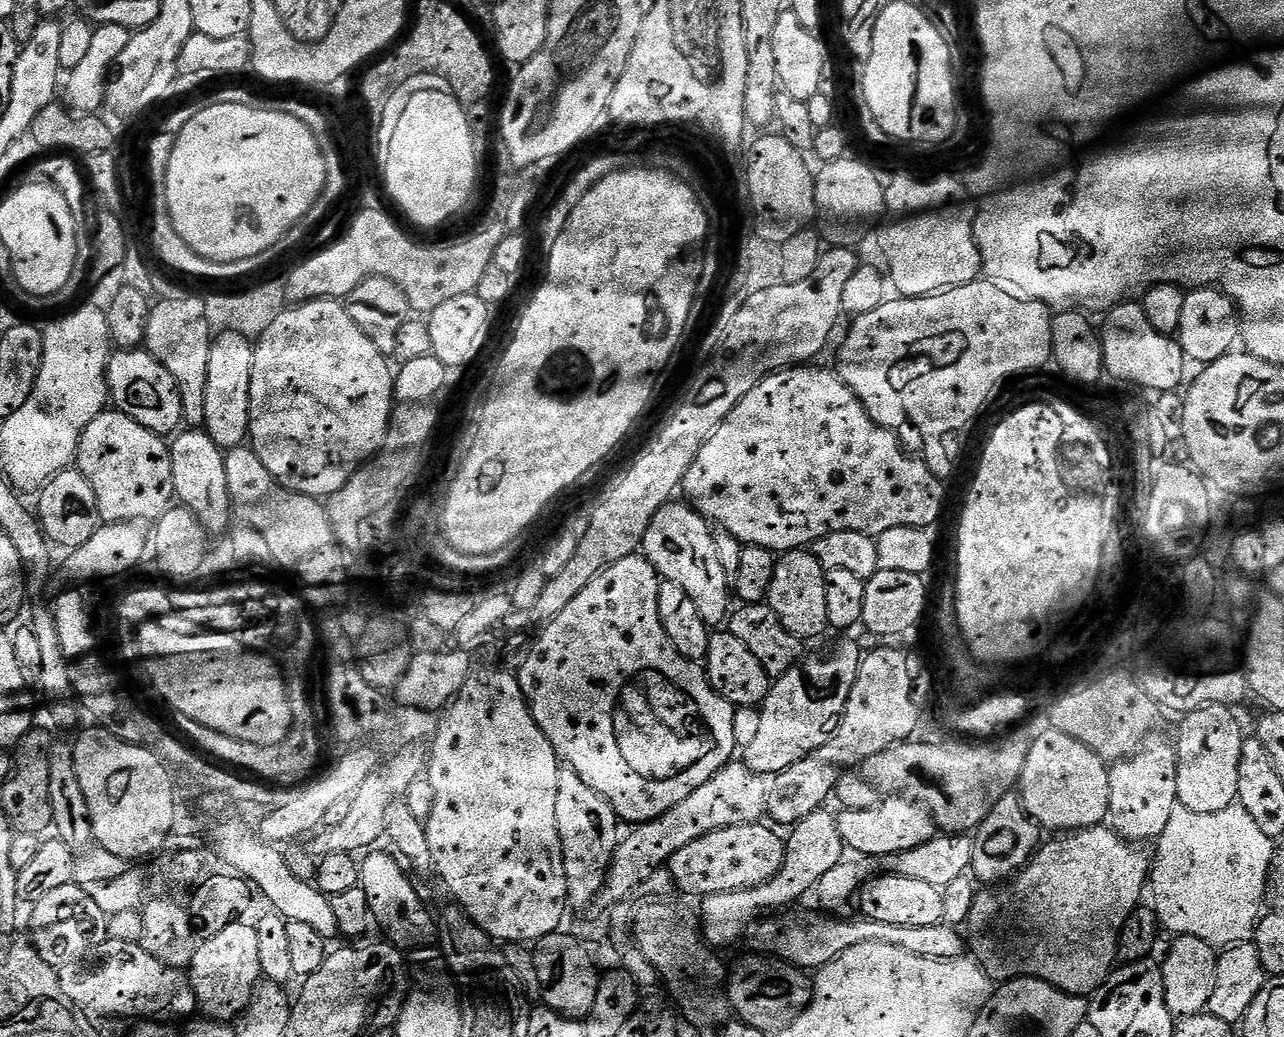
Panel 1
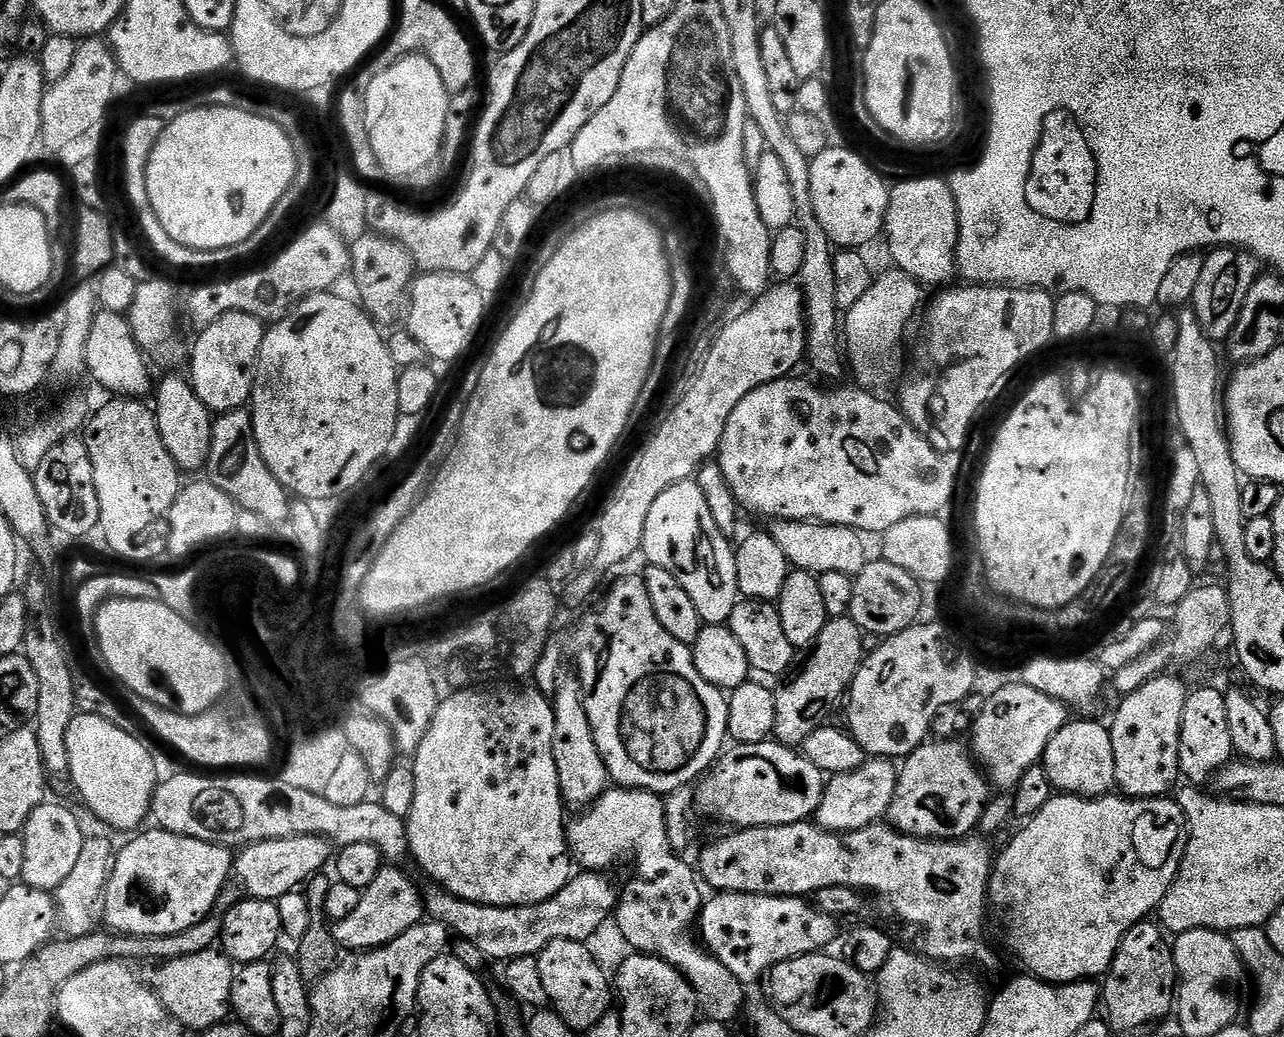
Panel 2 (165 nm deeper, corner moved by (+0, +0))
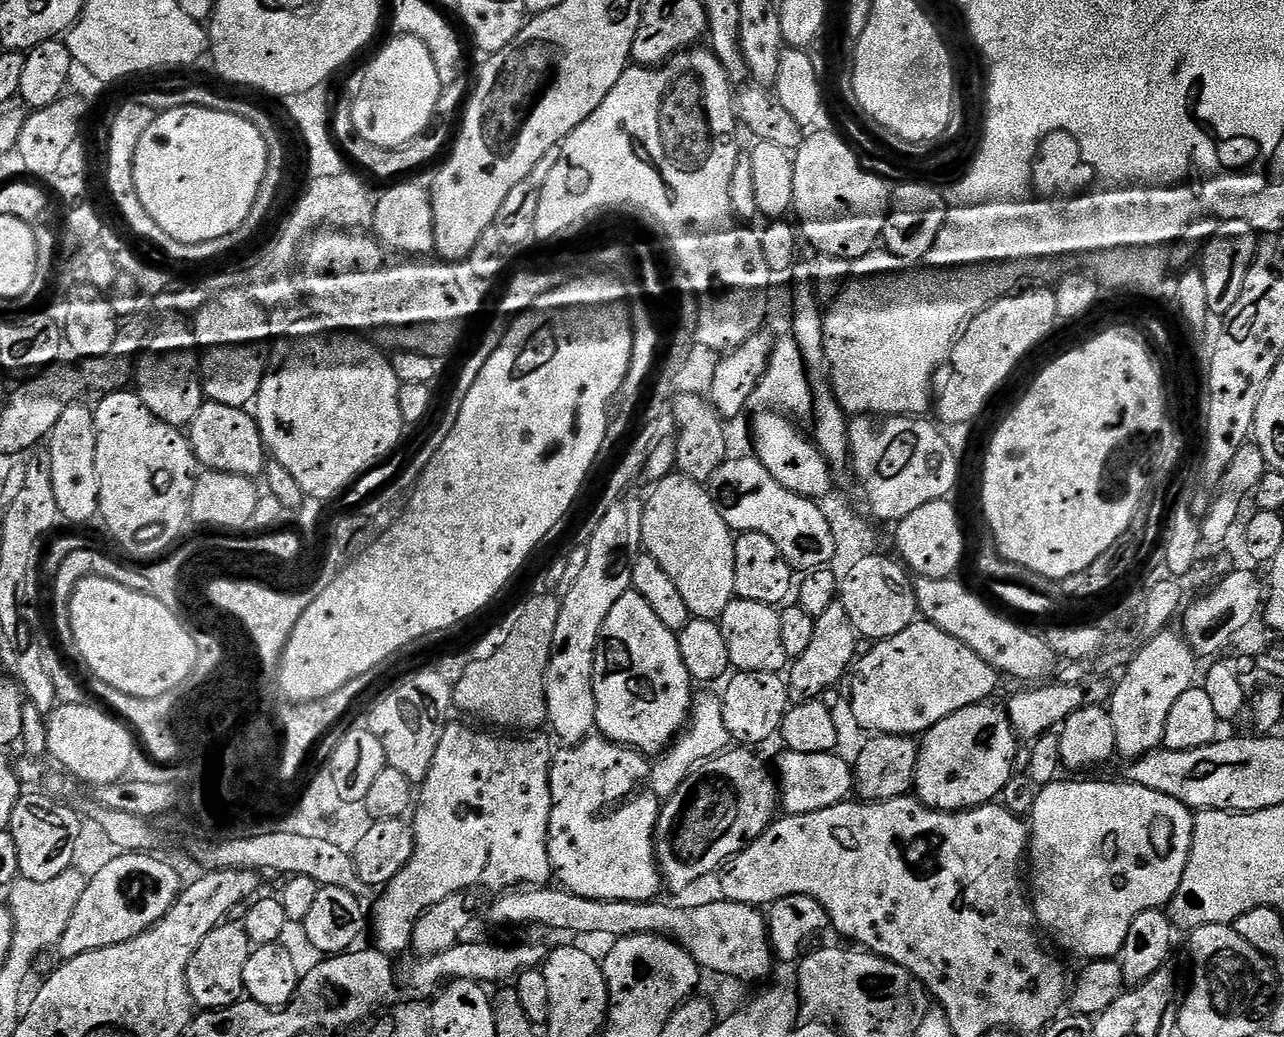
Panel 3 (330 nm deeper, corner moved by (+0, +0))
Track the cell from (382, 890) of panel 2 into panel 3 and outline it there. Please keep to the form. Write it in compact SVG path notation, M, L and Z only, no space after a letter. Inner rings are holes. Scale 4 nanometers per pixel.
M449 723L440 735L438 750L434 750L434 762L426 774L423 784L418 788L418 799L414 804L414 815L410 820L412 829L412 841L416 844L412 851L410 862L394 874L392 881L384 885L380 896L376 900L376 909L370 912L370 928L376 931L374 947L378 952L384 952L387 956L399 957L399 952L408 952L412 946L412 931L418 922L418 918L424 916L430 906L442 902L442 898L450 898L450 894L458 894L465 890L481 890L489 888L492 894L499 894L509 890L515 890L521 886L544 886L553 879L552 867L550 866L550 854L548 853L548 831L550 830L550 770L552 769L552 757L554 748L548 745L549 737L544 734L532 734L529 740L503 740L503 735L488 732L475 732L464 724Z

